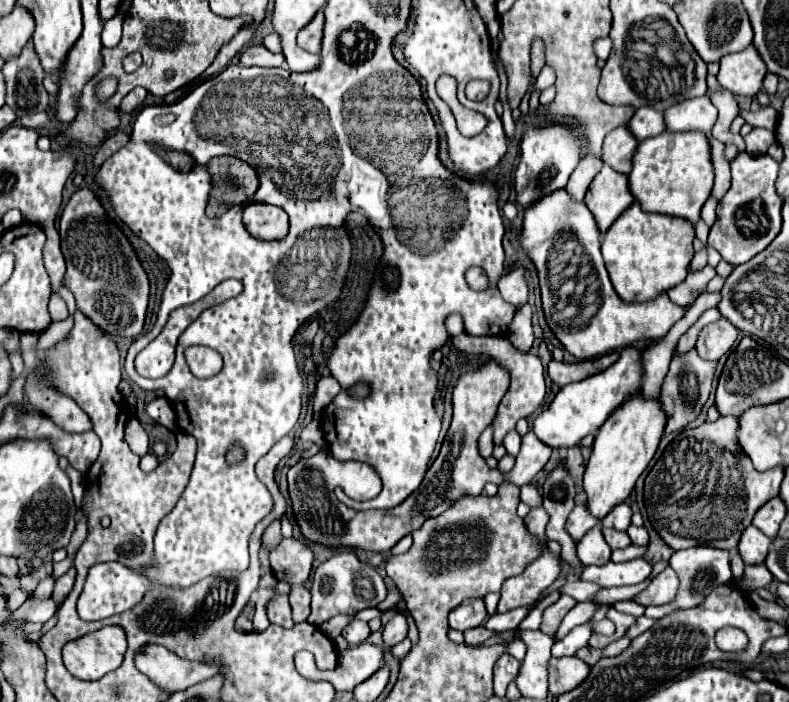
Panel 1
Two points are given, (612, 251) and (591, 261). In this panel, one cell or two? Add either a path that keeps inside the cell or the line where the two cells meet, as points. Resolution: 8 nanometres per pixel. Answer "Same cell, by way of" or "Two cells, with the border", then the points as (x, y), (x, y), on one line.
Two cells, with the border (603, 235), (601, 245), (602, 258), (604, 259), (611, 283), (617, 295), (622, 297), (623, 301), (648, 301), (656, 297), (660, 292), (667, 292)

